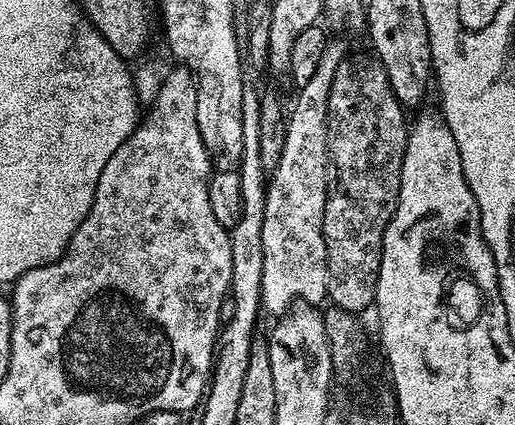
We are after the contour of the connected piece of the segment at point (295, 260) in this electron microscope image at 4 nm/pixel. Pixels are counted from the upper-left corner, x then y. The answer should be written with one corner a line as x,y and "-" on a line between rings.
336,37
329,38
326,49
322,49
322,62
318,69
295,92
296,104
287,112
286,143
278,165
270,173
266,193
266,211
262,226
263,258
261,303
275,317
283,316
293,310
301,299
304,305
320,305
328,299
328,258
324,240
324,210
328,200
330,182
330,164
328,162
328,106
330,105
330,85
334,85
334,73
338,65
349,54
350,48

